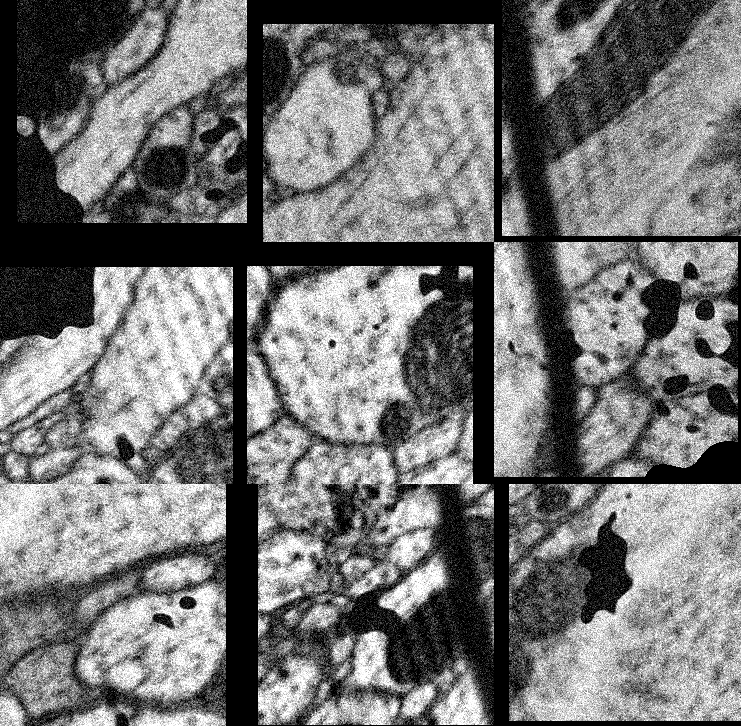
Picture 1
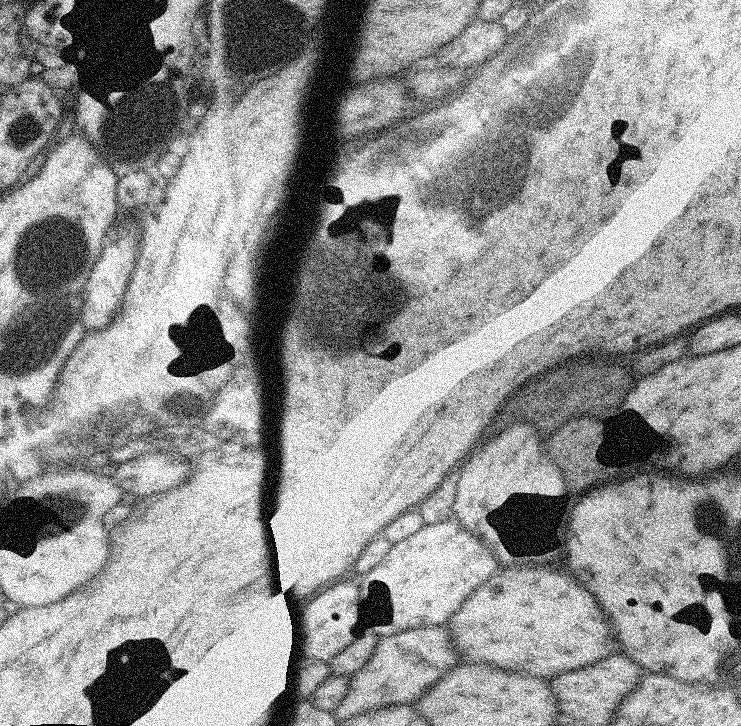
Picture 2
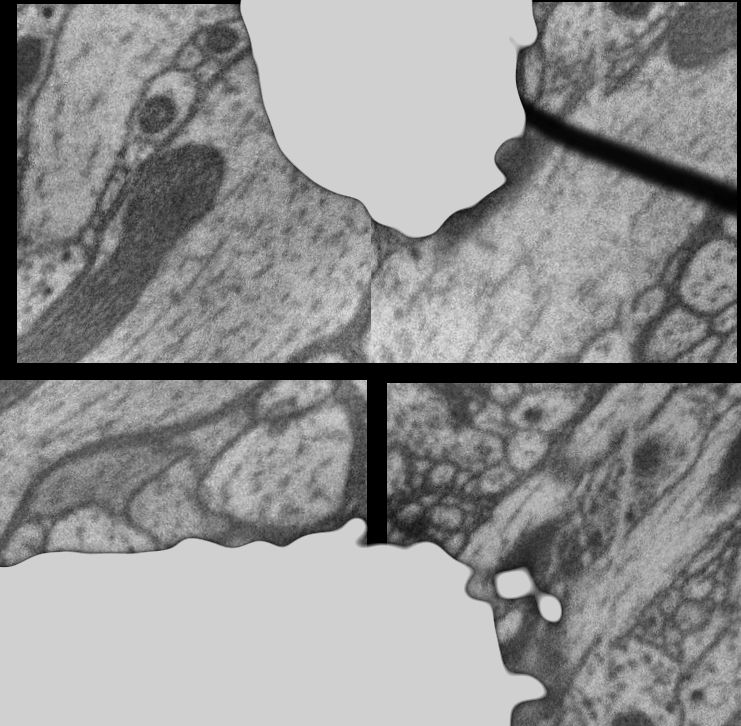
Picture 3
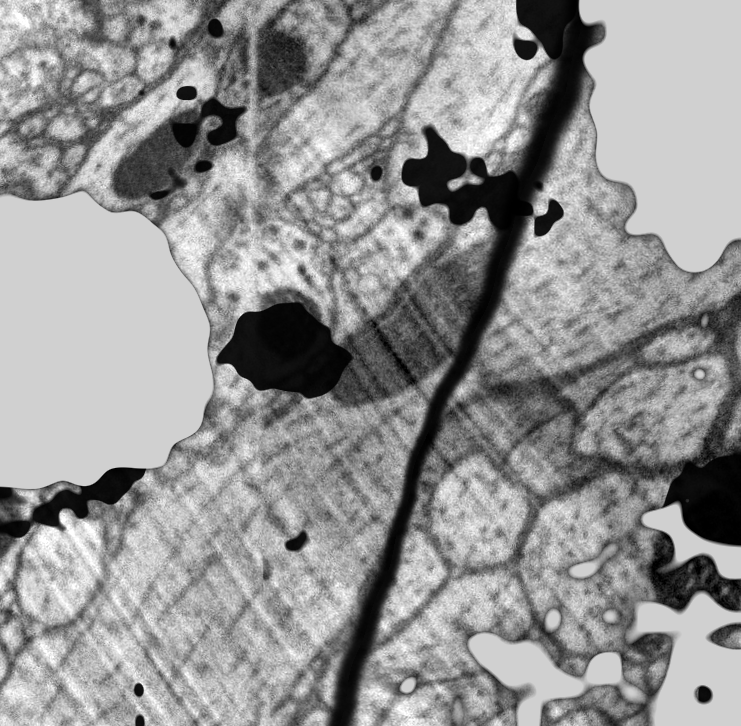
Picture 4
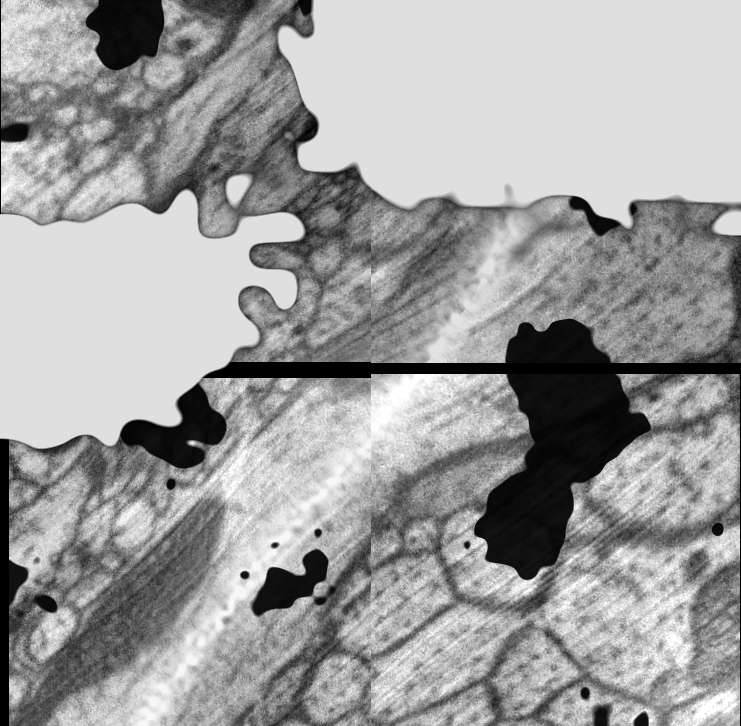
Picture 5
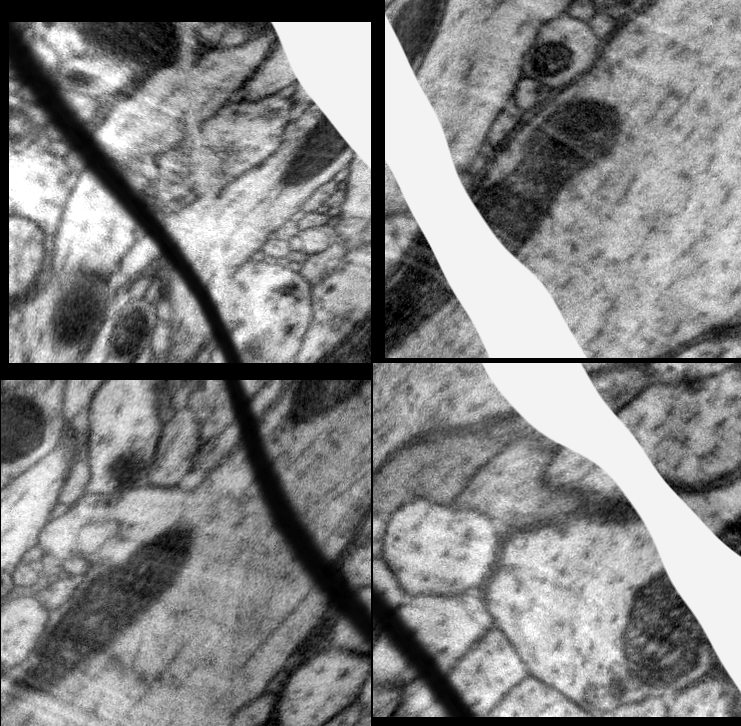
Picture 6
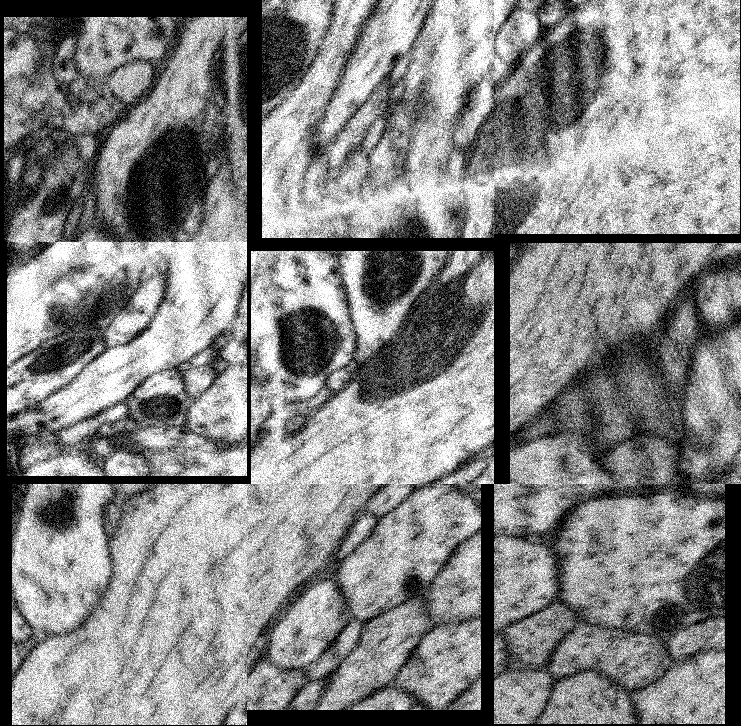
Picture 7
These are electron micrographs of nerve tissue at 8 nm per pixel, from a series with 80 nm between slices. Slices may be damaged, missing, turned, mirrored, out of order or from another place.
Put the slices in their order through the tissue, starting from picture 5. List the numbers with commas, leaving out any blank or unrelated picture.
5, 6, 3, 4, 1, 7, 2

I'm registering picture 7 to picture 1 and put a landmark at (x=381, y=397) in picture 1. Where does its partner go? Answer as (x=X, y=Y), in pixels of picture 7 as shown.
(x=654, y=601)

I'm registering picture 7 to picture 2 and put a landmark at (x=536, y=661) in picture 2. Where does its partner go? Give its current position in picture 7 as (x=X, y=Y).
(x=501, y=613)

